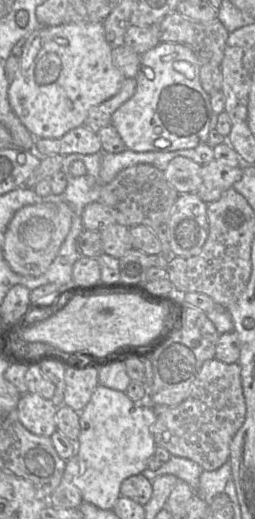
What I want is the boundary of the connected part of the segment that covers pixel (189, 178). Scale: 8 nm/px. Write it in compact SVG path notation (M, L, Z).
M173 158L163 171L166 180L179 194L196 193L202 183L201 166L189 158Z

